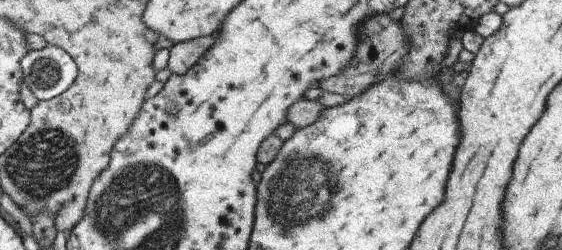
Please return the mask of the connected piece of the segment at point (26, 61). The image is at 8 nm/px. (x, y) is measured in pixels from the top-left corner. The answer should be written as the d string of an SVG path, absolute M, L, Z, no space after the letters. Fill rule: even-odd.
M47 44L43 49L28 50L19 61L22 73L22 82L27 85L31 93L38 100L51 100L60 93L63 93L77 77L75 62L60 47Z

